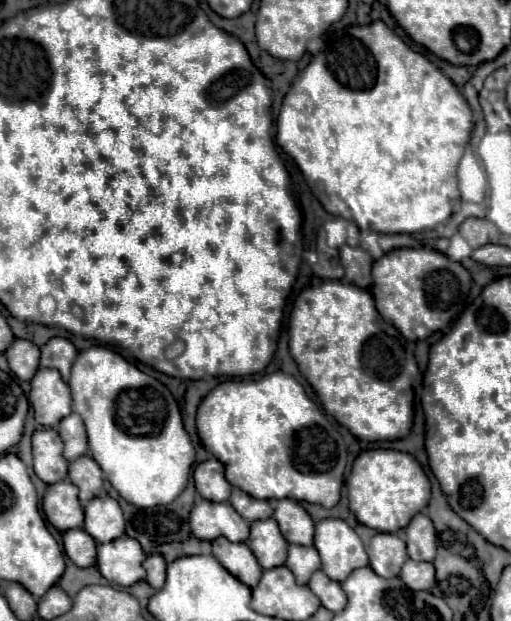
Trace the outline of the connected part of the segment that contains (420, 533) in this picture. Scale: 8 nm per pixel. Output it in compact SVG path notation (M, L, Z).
M416 514L414 520L404 528L406 548L412 560L432 562L436 556L436 530L426 514Z

